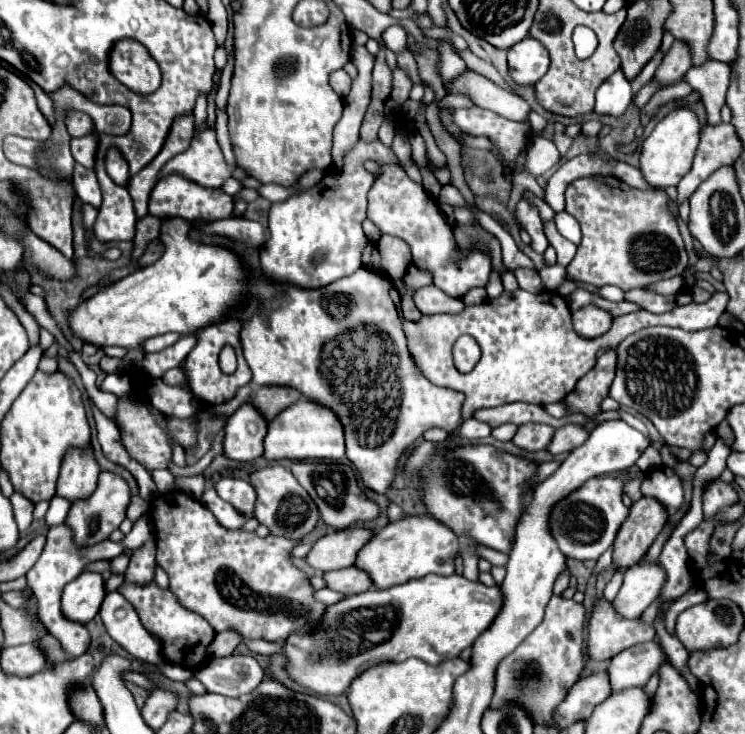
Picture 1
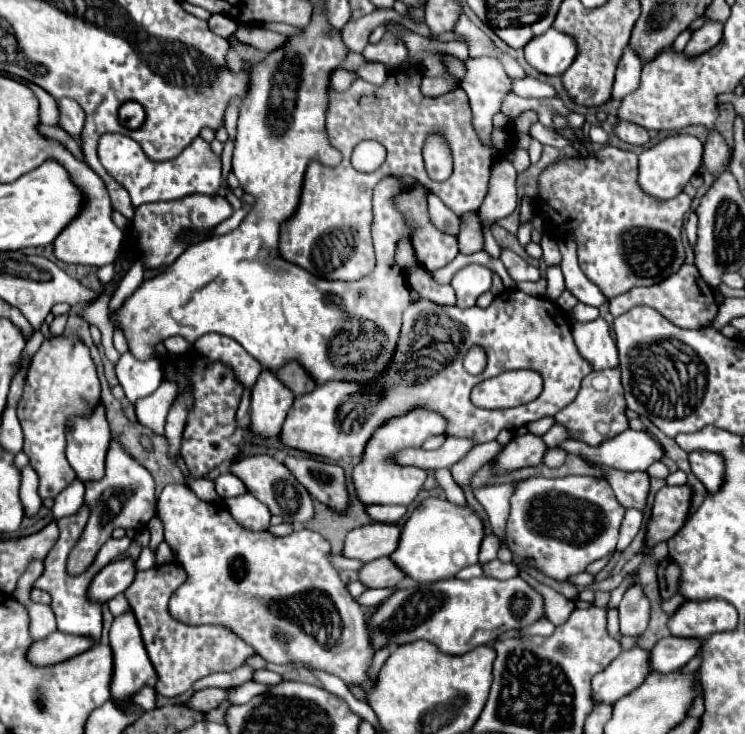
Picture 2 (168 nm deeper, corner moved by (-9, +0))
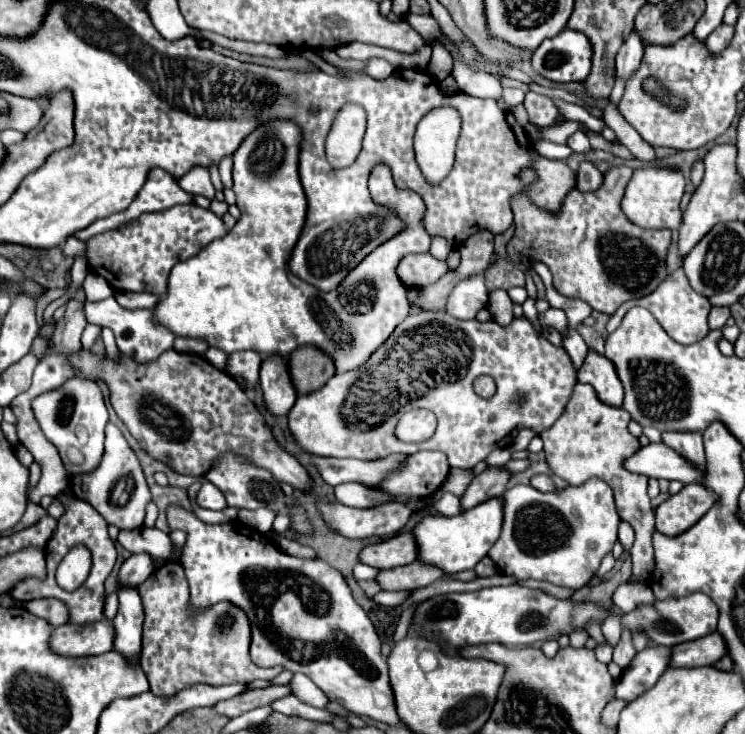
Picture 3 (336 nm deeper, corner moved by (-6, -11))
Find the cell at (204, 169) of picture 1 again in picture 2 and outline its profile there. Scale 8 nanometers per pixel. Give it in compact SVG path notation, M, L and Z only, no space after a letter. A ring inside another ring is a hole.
M104 134L98 144L98 156L108 174L120 182L132 198L134 208L146 202L176 200L186 194L216 194L222 184L222 162L220 156L212 152L210 144L200 136L174 160L152 162L146 158L142 148L124 134Z

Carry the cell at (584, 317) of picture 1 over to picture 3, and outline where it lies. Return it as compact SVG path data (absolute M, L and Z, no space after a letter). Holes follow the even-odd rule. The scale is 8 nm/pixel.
M589 351L583 367L577 371L577 381L593 385L597 391L597 397L603 403L607 403L611 407L621 407L623 385L619 383L619 377L615 373L613 363L609 359L605 359L603 355Z

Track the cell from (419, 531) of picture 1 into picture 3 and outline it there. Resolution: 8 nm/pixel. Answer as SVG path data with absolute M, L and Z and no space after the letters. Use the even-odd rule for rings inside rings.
M503 497L487 499L485 503L479 503L475 509L467 509L455 517L425 515L423 521L413 529L419 543L419 559L427 559L427 563L439 563L445 575L473 569L499 539L501 525L503 525Z

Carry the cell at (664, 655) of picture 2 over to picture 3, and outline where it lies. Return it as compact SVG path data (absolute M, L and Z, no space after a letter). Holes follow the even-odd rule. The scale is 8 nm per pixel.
M713 631L703 639L695 639L691 643L679 643L679 647L673 647L671 667L713 665L725 655L727 655L727 643L719 631Z

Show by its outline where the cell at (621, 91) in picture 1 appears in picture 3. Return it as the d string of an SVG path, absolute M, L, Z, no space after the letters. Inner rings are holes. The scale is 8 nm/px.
M633 29L617 53L617 77L623 77L627 81L629 75L633 75L633 71L639 67L641 57L643 57L643 39L637 33L637 29Z

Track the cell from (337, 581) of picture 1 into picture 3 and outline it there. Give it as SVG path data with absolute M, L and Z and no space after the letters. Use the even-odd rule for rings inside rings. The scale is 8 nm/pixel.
M415 561L403 567L395 567L391 571L381 571L377 581L381 583L381 587L385 591L413 591L419 587L427 587L433 581L441 579L445 573L443 569L423 563L423 561Z

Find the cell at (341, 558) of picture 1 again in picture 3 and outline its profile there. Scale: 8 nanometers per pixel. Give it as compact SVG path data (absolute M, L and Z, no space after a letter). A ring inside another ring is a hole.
M399 533L377 545L367 545L359 553L359 559L361 563L377 569L393 569L393 567L403 567L407 563L413 563L417 555L419 555L419 549L417 549L415 535Z

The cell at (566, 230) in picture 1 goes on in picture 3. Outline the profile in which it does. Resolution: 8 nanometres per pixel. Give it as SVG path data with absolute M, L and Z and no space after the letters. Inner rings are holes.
M550 307L544 313L539 314L538 318L542 326L553 327L562 336L566 334L568 329L568 321L565 312L562 309Z

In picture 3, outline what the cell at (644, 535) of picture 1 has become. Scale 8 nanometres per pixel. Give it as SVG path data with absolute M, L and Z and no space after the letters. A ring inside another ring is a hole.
M685 485L677 495L671 495L667 501L663 501L657 507L655 527L663 535L679 535L679 533L687 531L689 527L693 527L717 503L717 499L719 497L713 491L709 491L707 487L703 487L703 485Z

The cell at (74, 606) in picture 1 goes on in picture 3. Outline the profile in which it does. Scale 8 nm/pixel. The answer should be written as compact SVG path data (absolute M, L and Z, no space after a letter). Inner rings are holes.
M147 553L131 555L119 571L119 583L131 583L131 587L141 585L155 571L155 559Z

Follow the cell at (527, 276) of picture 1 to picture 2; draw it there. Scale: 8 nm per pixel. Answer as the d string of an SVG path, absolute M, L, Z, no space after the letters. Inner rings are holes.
M502 248L500 260L504 262L510 278L514 282L522 282L522 280L530 280L530 282L538 282L540 280L540 270L534 268L532 264L528 264L524 258L520 258L516 252L512 252L510 248Z

